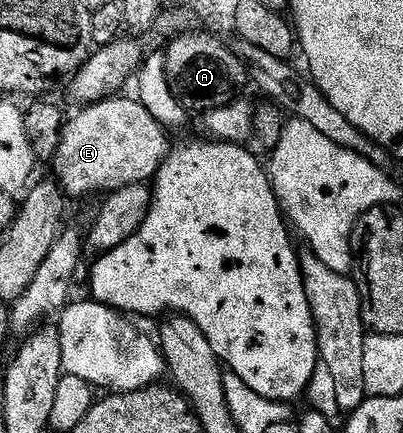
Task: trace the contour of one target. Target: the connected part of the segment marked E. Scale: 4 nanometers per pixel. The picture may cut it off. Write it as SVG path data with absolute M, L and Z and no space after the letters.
M115 95L106 98L105 101L98 101L94 105L87 105L75 117L71 116L66 122L66 130L62 133L60 139L60 151L56 151L52 168L54 168L53 176L56 178L59 185L62 186L62 192L66 194L67 198L74 199L74 197L90 197L93 193L102 193L101 195L109 195L115 189L123 189L129 185L141 185L149 182L151 179L158 176L158 169L166 162L166 157L170 154L172 142L170 142L171 134L168 132L166 126L162 125L156 119L152 119L152 115L148 115L148 111L142 106L141 101L135 99L133 96L122 97L123 95Z

